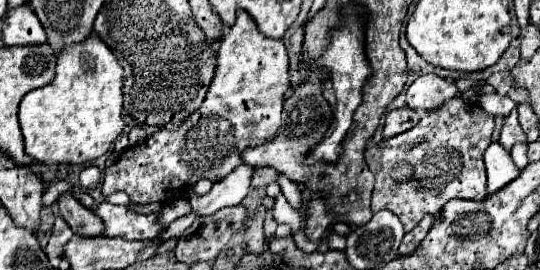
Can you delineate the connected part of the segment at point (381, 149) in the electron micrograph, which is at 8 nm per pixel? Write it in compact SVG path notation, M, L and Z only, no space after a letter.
M454 96L454 100L446 102L442 108L424 112L422 120L412 130L366 148L366 164L376 176L372 212L394 212L402 220L404 230L410 232L424 214L436 218L442 206L452 198L484 200L488 192L482 156L490 146L492 130L494 116L482 112L478 104L466 104L460 96Z

